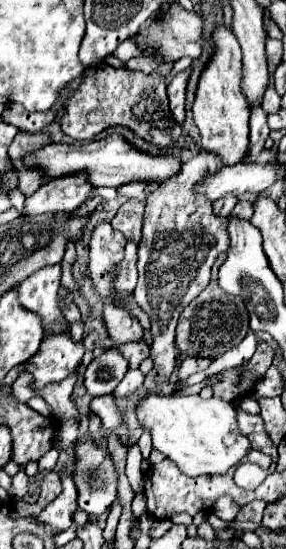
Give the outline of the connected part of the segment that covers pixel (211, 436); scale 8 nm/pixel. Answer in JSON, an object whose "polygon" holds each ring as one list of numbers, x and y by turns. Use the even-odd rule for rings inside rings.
{"polygon":[[145,393,137,401,137,419,143,431,151,433,153,449,161,451,191,477,227,473,251,449,249,439,237,427,235,407,217,397,201,399,199,395]]}

